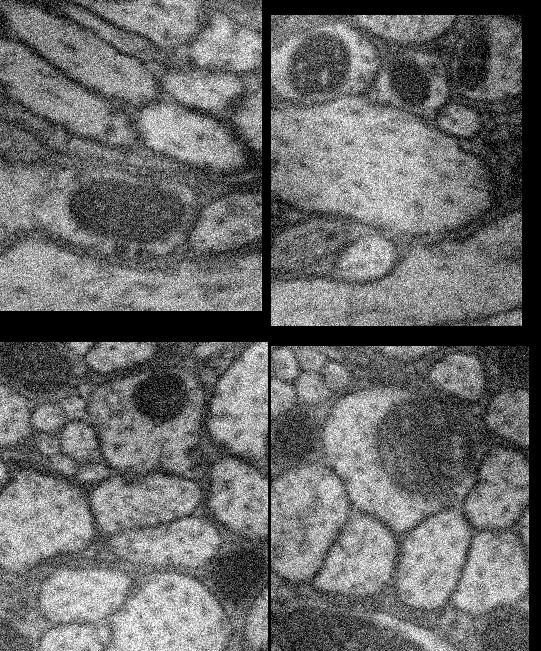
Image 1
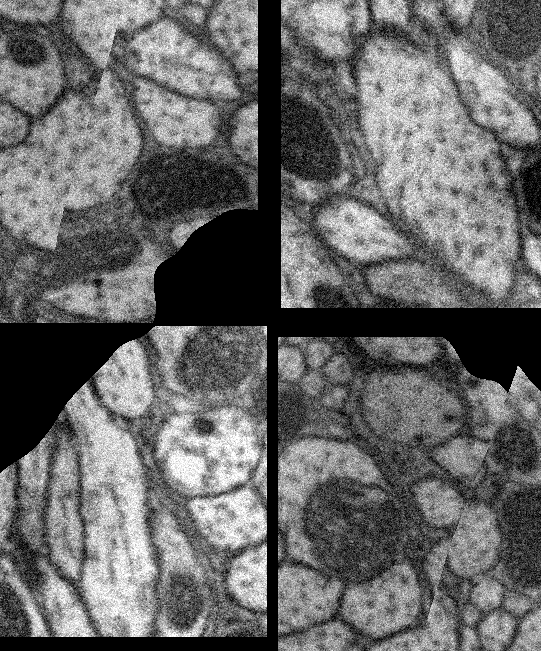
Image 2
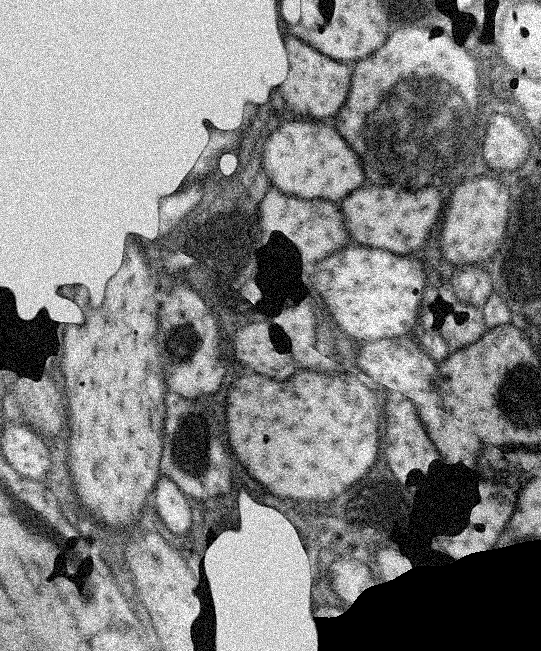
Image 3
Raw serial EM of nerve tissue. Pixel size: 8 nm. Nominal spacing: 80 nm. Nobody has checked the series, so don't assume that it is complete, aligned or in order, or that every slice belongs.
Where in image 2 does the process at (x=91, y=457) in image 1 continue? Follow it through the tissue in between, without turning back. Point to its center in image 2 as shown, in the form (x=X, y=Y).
(x=496, y=629)

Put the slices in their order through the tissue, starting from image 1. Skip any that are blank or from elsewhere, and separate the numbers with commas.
1, 3, 2

